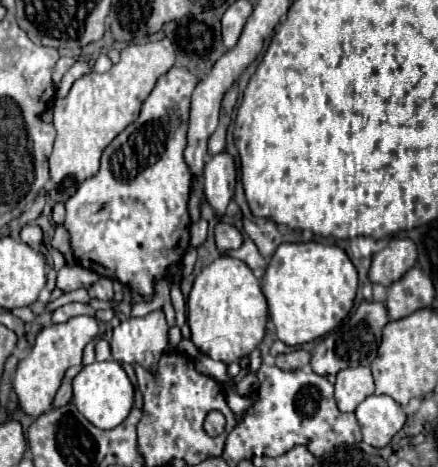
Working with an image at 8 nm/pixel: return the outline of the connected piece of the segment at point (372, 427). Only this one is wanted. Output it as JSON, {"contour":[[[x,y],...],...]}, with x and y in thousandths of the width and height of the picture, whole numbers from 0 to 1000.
{"contour":[[[845,846],[813,872],[813,897],[822,906],[831,949],[868,961],[922,914],[927,884],[886,846]]]}

